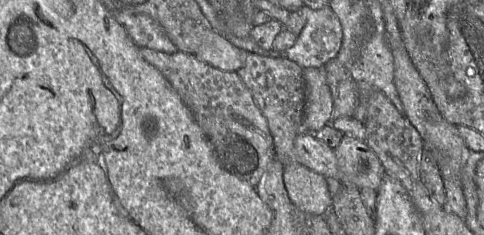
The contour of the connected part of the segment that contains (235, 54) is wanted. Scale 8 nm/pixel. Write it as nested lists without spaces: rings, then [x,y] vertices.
[[[215,30],[194,54],[199,60],[223,71],[237,71],[245,63],[247,51],[232,45]]]

